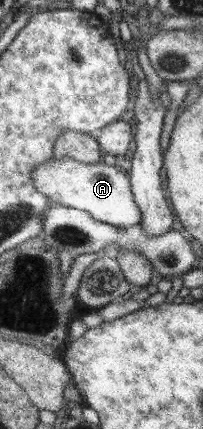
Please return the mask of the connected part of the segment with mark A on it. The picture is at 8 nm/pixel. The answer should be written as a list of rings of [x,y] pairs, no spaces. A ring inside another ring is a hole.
[[[69,157],[52,158],[35,165],[30,172],[34,188],[38,189],[49,204],[84,210],[91,218],[120,228],[127,228],[142,222],[142,210],[134,203],[133,193],[129,192],[129,181],[121,171],[107,166],[103,160],[93,164],[77,162]]]

